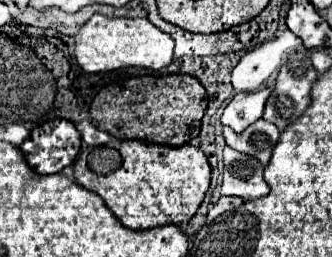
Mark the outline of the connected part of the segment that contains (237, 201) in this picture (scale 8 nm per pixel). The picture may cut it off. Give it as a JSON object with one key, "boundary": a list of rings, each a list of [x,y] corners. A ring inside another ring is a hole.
{"boundary":[[[220,196],[218,198],[218,202],[208,210],[208,222],[212,222],[216,216],[220,216],[222,212],[226,212],[226,210],[234,210],[234,208],[238,208],[240,204],[242,204],[244,200],[242,198],[232,198],[232,196]]]}

